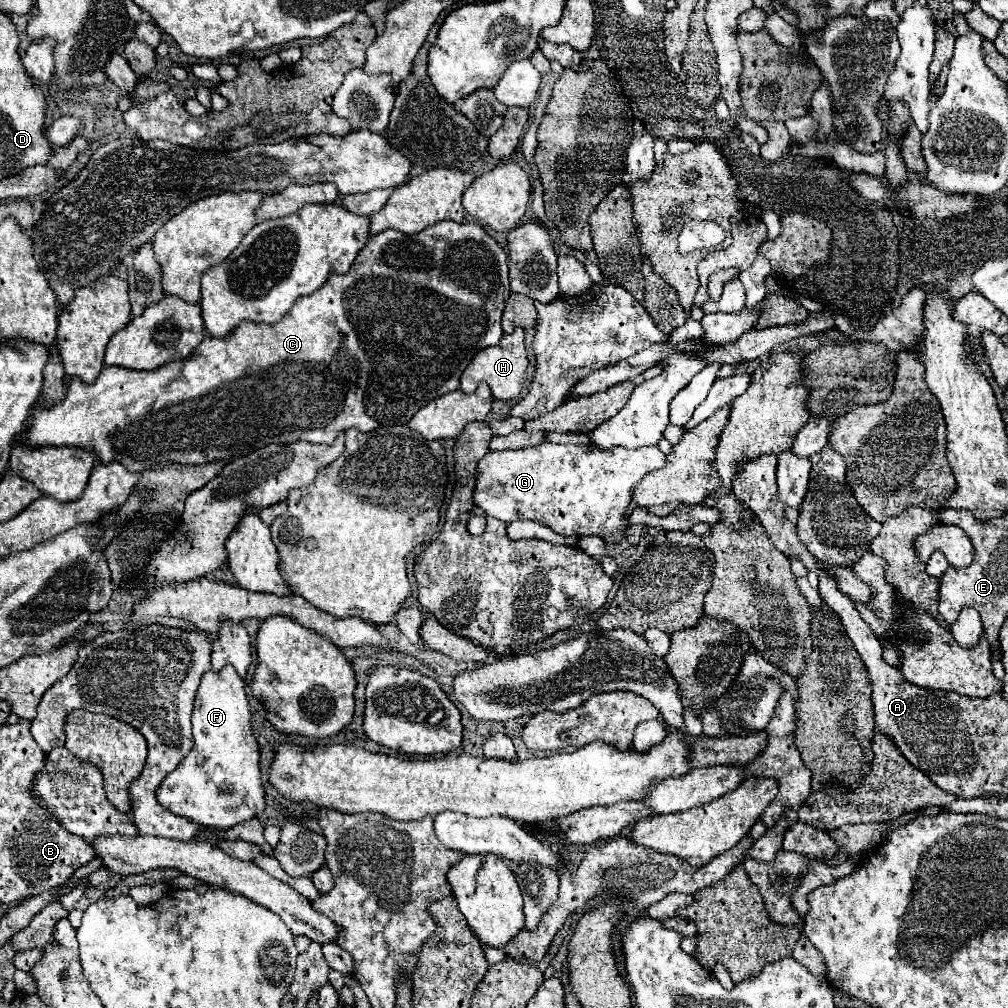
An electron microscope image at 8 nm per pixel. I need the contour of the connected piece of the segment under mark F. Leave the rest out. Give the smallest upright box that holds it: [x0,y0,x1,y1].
[157,665,265,829]

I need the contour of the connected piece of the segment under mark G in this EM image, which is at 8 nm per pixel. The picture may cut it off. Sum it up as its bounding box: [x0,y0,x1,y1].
[475,443,665,543]

